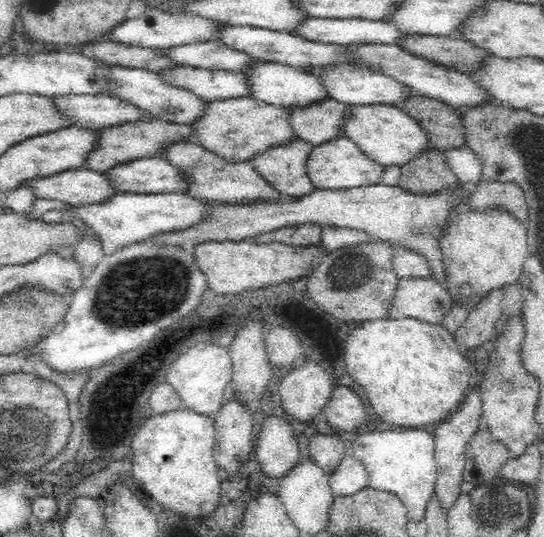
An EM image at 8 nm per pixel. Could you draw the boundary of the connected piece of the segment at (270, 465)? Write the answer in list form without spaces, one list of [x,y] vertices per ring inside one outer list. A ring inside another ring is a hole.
[[[268,414],[261,424],[252,455],[262,472],[272,479],[284,479],[300,464],[304,454],[304,448],[296,444],[288,420]]]

